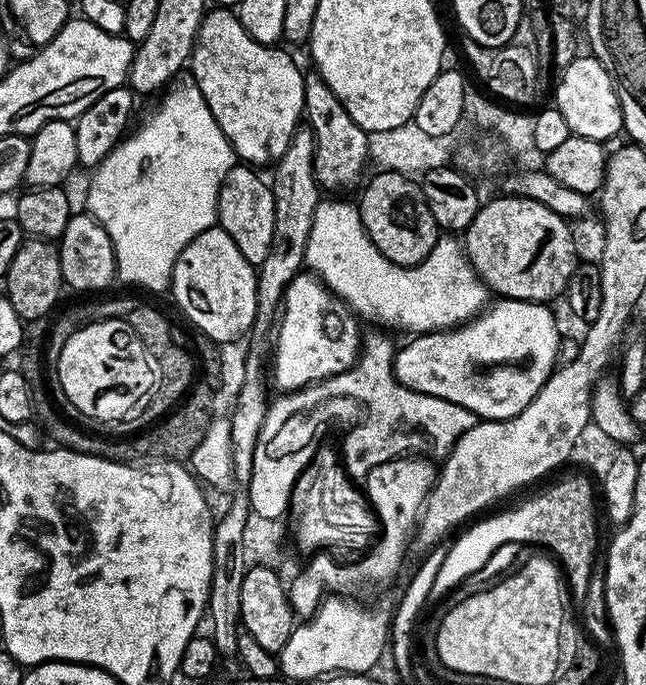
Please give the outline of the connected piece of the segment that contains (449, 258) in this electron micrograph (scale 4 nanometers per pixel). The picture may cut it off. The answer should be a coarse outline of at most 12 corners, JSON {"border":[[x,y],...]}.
{"border":[[321,199],[304,259],[361,321],[419,334],[484,311],[463,243],[390,262],[359,207]]}

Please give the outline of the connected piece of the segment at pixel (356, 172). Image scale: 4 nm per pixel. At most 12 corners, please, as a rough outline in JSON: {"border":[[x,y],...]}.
{"border":[[315,70],[304,116],[316,143],[317,184],[359,189],[368,133]]}

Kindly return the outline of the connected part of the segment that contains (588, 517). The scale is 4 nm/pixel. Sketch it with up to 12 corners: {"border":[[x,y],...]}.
{"border":[[572,476],[472,527],[472,568],[503,544],[545,544],[588,594],[596,500]]}

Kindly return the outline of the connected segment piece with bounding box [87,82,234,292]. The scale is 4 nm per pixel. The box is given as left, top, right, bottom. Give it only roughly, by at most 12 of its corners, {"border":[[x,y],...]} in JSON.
{"border":[[195,82],[95,169],[117,277],[152,292],[234,166]]}

